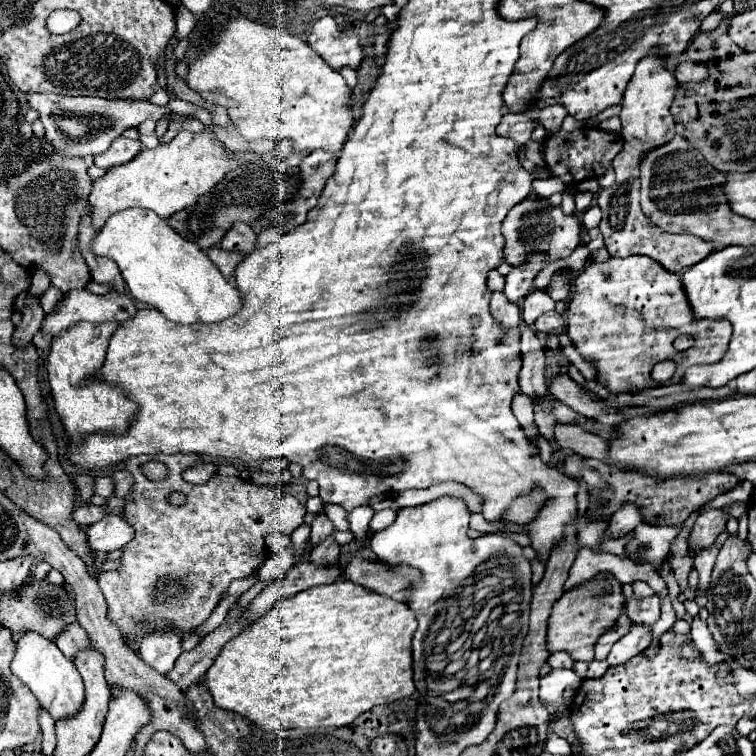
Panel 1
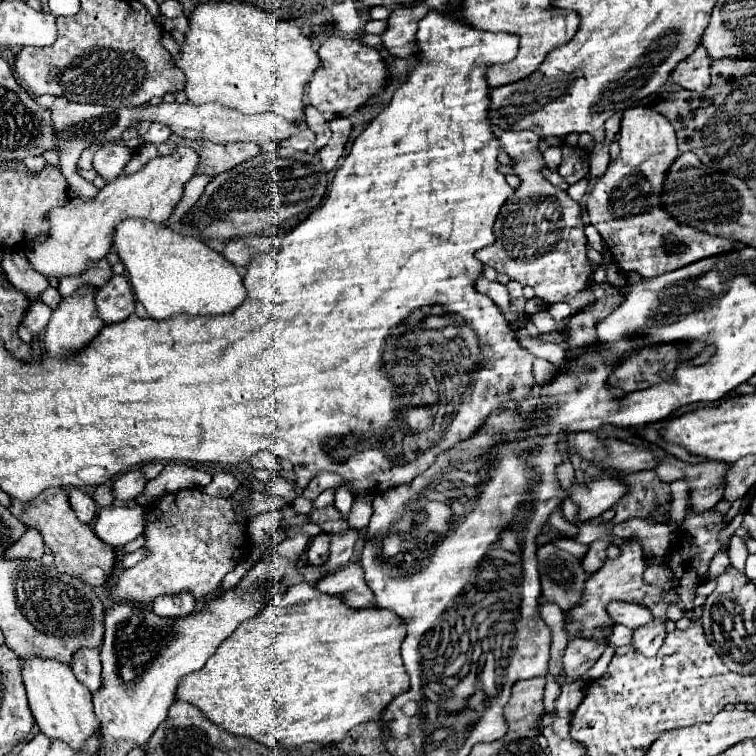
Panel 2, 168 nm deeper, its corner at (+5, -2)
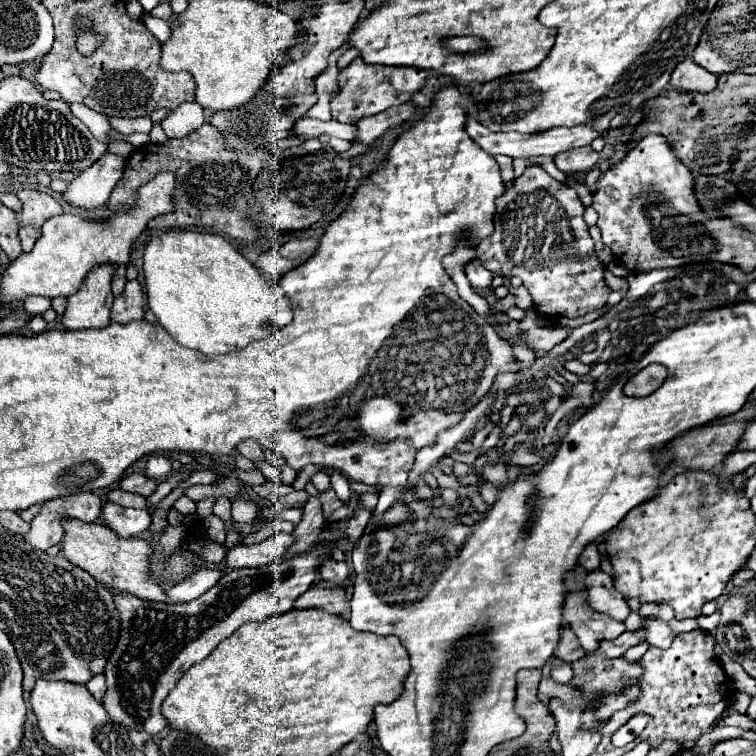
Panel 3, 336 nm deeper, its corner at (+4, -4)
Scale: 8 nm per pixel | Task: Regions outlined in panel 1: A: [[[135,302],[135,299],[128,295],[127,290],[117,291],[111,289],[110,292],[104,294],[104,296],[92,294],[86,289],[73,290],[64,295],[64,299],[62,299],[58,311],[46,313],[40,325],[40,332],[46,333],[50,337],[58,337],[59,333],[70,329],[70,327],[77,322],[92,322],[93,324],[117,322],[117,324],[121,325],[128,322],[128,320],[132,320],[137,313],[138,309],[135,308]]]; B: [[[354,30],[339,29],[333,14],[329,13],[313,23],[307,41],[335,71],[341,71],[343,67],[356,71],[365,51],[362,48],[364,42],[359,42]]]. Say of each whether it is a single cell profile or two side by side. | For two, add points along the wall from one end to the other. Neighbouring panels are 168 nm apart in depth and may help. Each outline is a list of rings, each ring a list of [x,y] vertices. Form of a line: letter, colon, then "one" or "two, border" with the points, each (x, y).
A: one
B: one

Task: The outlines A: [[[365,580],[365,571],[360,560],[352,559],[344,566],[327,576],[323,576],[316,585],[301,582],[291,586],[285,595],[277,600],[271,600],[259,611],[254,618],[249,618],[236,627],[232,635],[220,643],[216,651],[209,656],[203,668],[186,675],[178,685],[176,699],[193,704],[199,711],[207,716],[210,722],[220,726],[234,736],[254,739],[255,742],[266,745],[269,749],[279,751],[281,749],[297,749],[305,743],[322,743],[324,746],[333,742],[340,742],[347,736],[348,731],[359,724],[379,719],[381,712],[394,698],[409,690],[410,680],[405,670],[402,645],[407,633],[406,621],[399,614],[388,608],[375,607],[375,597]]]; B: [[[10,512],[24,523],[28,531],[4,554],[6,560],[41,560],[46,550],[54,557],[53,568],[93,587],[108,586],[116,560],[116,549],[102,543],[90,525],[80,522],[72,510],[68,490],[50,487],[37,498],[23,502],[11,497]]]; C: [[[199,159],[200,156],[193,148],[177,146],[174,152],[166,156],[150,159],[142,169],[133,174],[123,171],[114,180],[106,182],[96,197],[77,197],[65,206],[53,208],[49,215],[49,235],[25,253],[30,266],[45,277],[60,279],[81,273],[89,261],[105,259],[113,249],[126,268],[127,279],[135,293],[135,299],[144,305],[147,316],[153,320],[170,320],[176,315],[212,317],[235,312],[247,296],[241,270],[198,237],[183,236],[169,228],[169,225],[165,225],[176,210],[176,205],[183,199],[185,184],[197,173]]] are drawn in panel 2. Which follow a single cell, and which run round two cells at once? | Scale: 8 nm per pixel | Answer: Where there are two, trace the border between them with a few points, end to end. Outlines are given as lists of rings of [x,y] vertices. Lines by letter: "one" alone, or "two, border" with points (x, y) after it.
A: two, border (314, 586), (325, 593), (340, 595), (351, 607), (374, 606)
B: two, border (28, 528), (33, 527), (39, 533), (46, 549)
C: two, border (164, 223), (146, 218), (125, 217), (115, 226), (110, 235), (110, 245), (112, 248)

